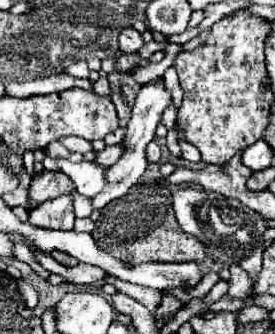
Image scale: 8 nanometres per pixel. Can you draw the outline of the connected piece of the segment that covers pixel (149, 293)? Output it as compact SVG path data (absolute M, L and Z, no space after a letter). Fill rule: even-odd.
M109 274L106 275L106 282L114 285L118 291L122 291L122 293L134 297L136 301L140 301L140 303L142 303L148 311L152 311L154 317L156 317L158 307L160 307L160 301L162 301L162 293L160 293L160 291L154 291L154 289L150 289L150 287L132 285L132 283L126 283L126 281L122 281L122 279Z

